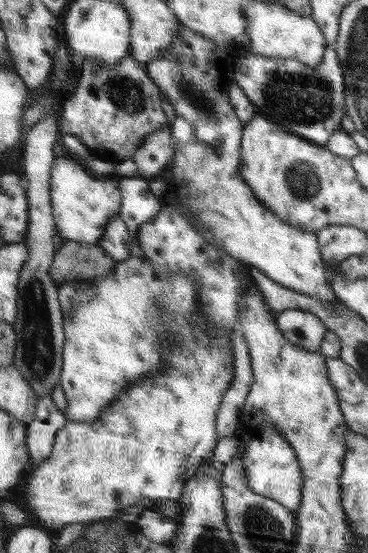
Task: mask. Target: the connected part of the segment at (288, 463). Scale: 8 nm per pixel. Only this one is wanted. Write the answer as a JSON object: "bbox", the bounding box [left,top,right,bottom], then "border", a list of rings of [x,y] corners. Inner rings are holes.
{"bbox":[241,424,303,512],"border":[[[265,424],[265,428],[260,433],[253,435],[241,460],[245,464],[247,486],[251,488],[251,491],[271,498],[293,512],[301,506],[301,489],[303,489],[301,466],[299,466],[293,446],[287,442],[287,438],[279,430]]]}

